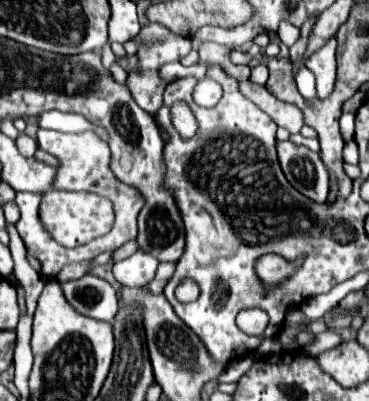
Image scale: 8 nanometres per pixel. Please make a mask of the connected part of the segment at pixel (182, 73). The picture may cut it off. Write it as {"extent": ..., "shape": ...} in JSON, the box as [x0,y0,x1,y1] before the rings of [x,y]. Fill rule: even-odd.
{"extent":[160,61,204,81],"shape":[[[178,61],[176,63],[166,63],[166,65],[162,65],[160,67],[162,71],[160,71],[160,79],[164,79],[164,81],[174,81],[174,79],[180,79],[180,77],[186,77],[186,75],[204,75],[204,69],[202,67],[184,67],[184,65],[180,65]]]}

